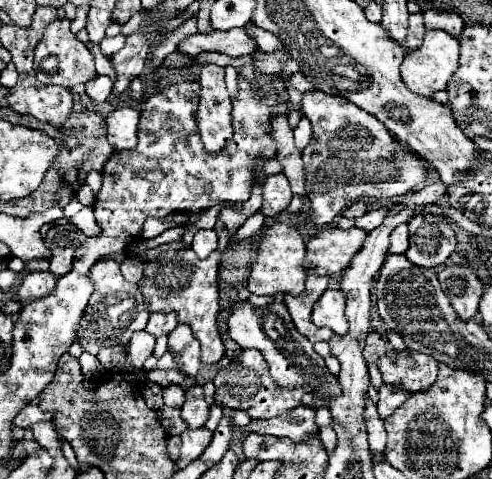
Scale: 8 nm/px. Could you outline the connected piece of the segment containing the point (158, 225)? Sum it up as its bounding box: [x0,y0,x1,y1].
[142,218,176,238]

